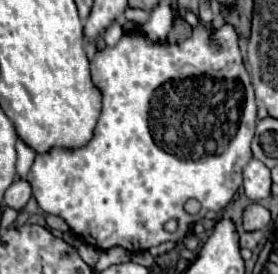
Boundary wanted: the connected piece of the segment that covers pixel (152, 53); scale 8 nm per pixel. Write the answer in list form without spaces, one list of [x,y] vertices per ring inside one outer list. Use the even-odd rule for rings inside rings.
[[[224,23],[220,27],[212,27],[212,25],[198,25],[192,33],[190,39],[186,39],[184,43],[178,45],[170,45],[170,43],[152,43],[148,37],[144,37],[142,33],[126,33],[122,35],[122,39],[118,41],[116,47],[106,47],[104,51],[96,53],[96,57],[90,63],[90,73],[92,73],[92,83],[94,87],[100,89],[102,93],[102,111],[98,117],[98,125],[94,129],[94,137],[90,139],[88,145],[78,147],[78,149],[62,149],[62,147],[54,147],[48,149],[46,153],[36,153],[34,165],[26,177],[26,181],[32,187],[32,195],[38,199],[40,207],[50,213],[50,215],[58,215],[62,217],[70,229],[82,237],[84,243],[94,245],[98,249],[110,249],[110,247],[124,247],[130,253],[134,251],[146,251],[154,245],[160,245],[164,241],[178,241],[182,239],[198,219],[202,219],[206,215],[206,211],[222,211],[234,197],[234,193],[238,191],[238,187],[242,185],[242,167],[252,159],[252,151],[250,151],[250,143],[254,137],[254,127],[256,127],[256,99],[254,99],[254,89],[250,83],[250,75],[242,63],[242,55],[238,49],[238,33],[234,29],[234,25]],[[188,199],[198,199],[202,209],[196,215],[188,215],[184,211],[184,203]],[[168,219],[178,219],[178,229],[174,233],[164,231],[164,223]]]

